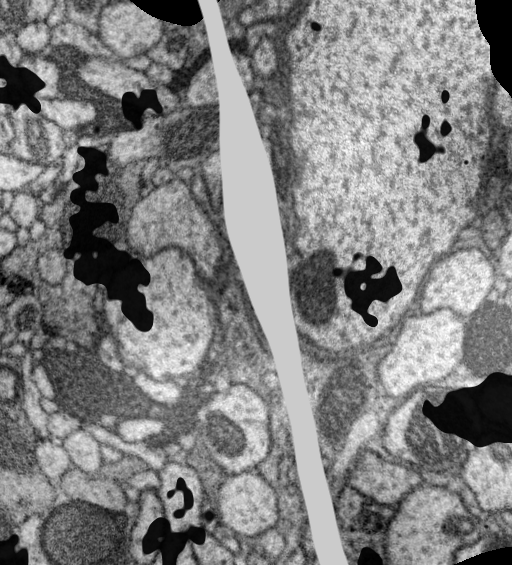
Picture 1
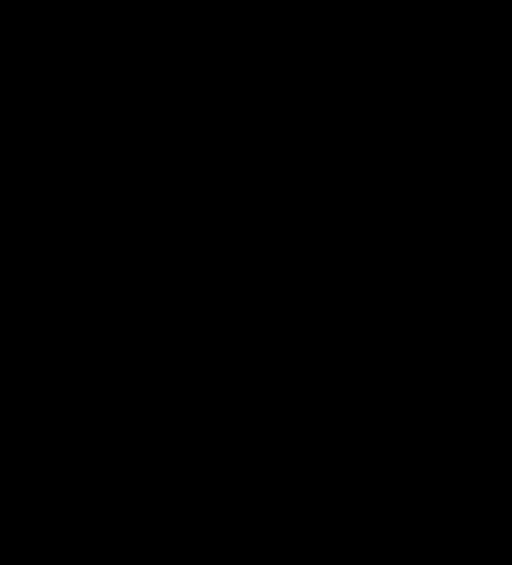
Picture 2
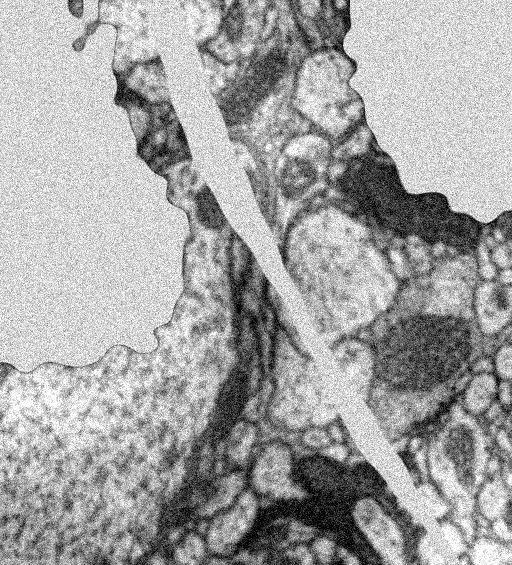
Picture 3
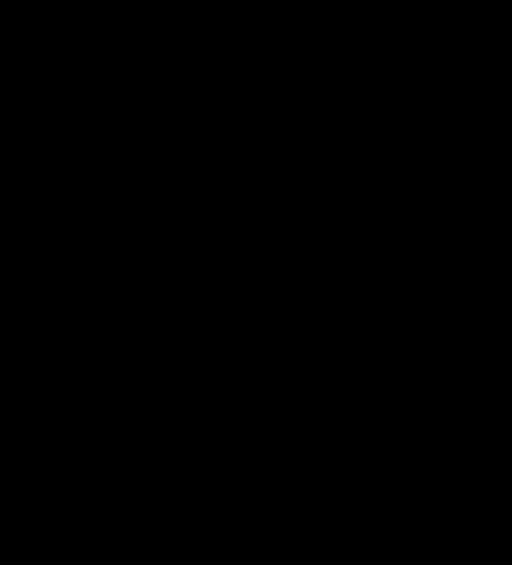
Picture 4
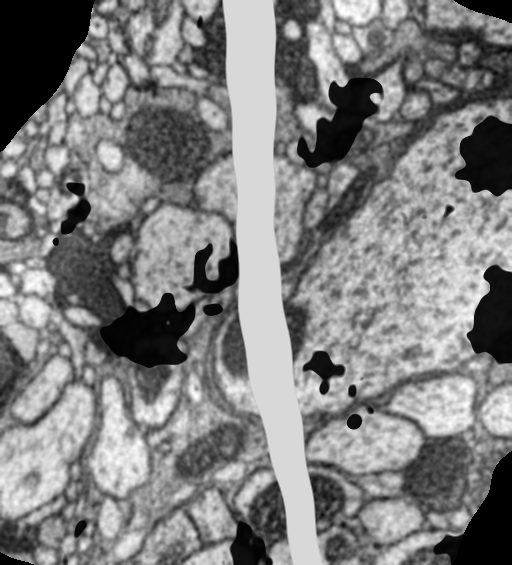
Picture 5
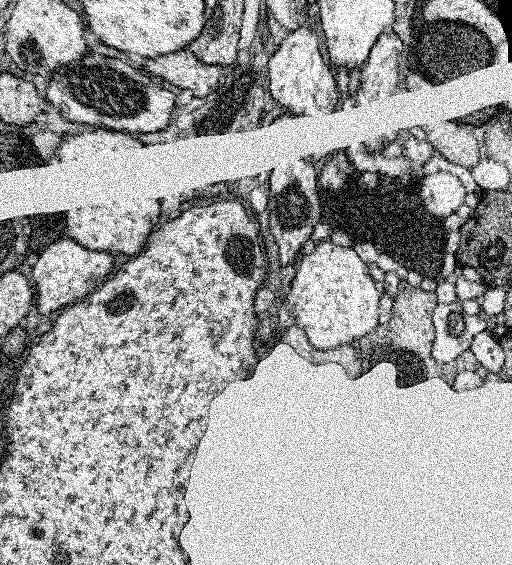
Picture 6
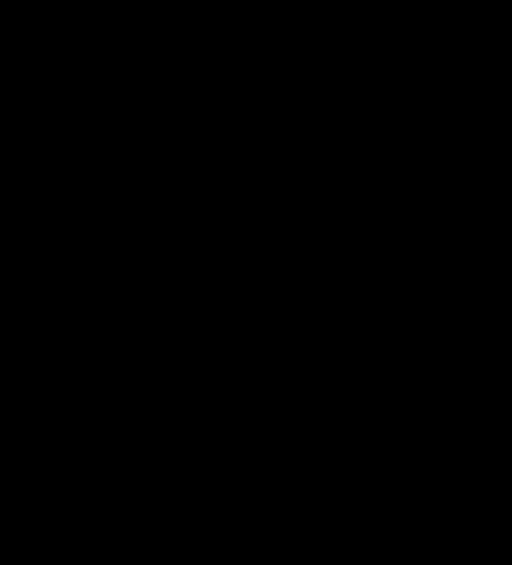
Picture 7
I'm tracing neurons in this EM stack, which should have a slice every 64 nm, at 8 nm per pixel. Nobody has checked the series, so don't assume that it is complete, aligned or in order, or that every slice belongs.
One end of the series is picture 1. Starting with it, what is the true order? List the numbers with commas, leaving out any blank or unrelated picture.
1, 5, 6, 3

